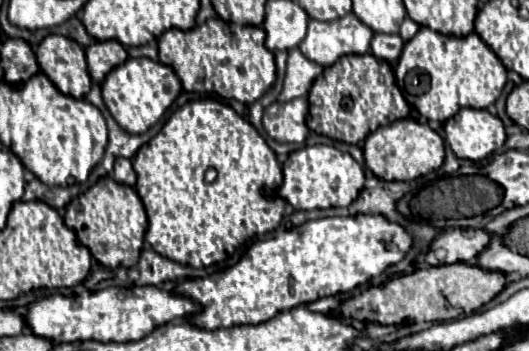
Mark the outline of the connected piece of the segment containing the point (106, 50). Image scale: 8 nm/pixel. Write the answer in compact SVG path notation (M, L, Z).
M94 40L86 48L86 60L88 60L88 72L96 82L104 82L106 74L114 70L118 64L124 64L128 60L128 54L124 46L116 40L98 42Z

